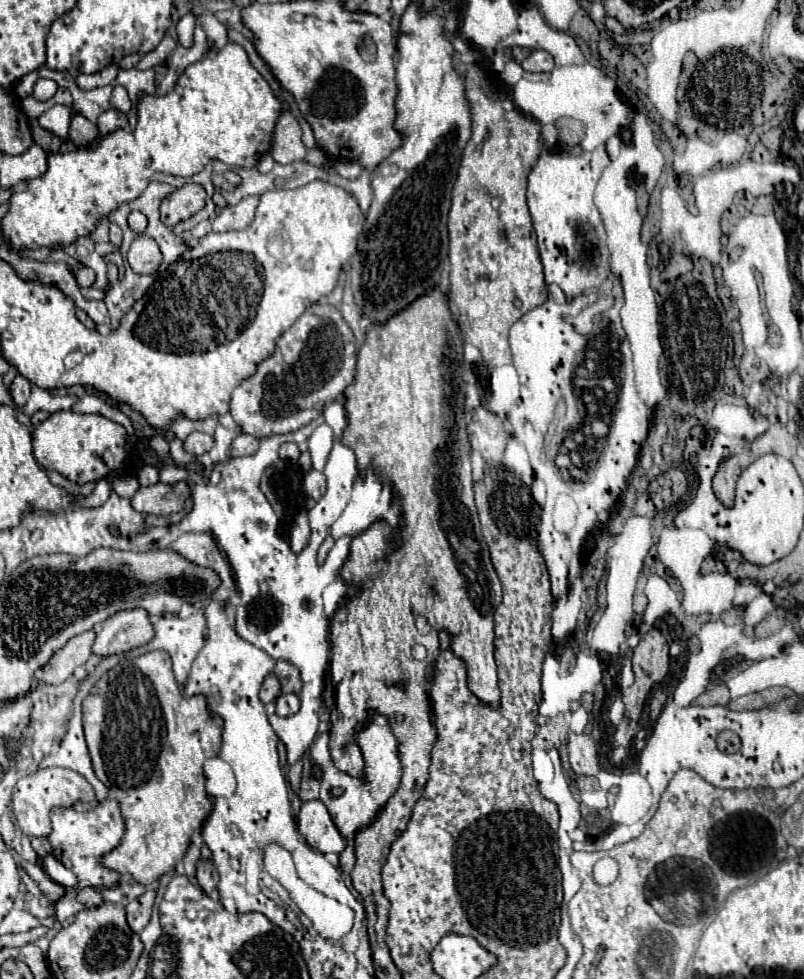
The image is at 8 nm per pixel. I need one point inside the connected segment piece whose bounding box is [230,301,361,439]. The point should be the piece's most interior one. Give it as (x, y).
(315, 360)

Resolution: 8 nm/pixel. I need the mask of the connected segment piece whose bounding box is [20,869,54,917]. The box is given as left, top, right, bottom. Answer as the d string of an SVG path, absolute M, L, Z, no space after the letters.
M22 869L20 871L20 877L22 877L22 881L26 883L26 887L28 887L28 895L26 895L26 909L32 913L32 915L36 915L36 917L48 917L48 915L54 915L54 909L52 907L44 907L42 903L40 903L40 889L38 889L38 883Z

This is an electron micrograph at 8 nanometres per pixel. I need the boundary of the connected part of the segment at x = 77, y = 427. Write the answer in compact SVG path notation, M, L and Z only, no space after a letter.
M54 413L42 421L34 433L34 457L48 471L58 471L70 481L88 483L98 481L110 473L124 471L126 457L126 431L122 425L104 419L102 415L82 415L82 413Z

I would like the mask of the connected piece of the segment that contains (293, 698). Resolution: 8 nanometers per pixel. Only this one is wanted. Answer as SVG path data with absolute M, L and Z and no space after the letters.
M282 693L276 701L276 713L278 715L294 715L300 709L300 697L296 693Z

